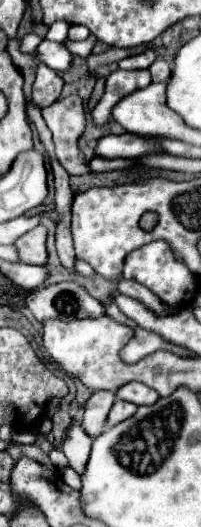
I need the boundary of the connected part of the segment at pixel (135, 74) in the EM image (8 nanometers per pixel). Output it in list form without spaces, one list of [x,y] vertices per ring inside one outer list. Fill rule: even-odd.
[[[116,69],[108,75],[106,79],[106,91],[104,97],[100,99],[100,103],[92,109],[92,117],[94,123],[98,127],[102,127],[108,119],[110,119],[110,111],[112,107],[126,97],[128,93],[142,89],[150,83],[150,71],[148,69],[140,69],[140,71],[124,71],[124,69]]]

